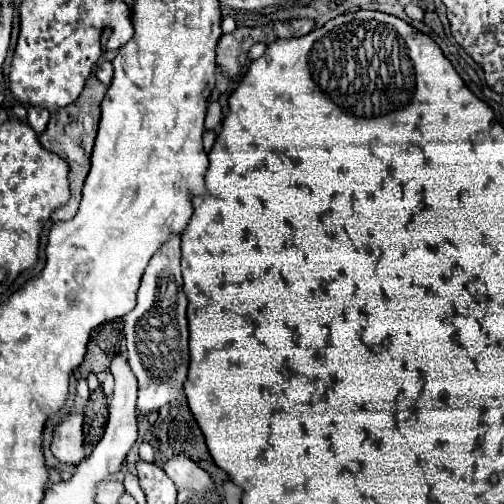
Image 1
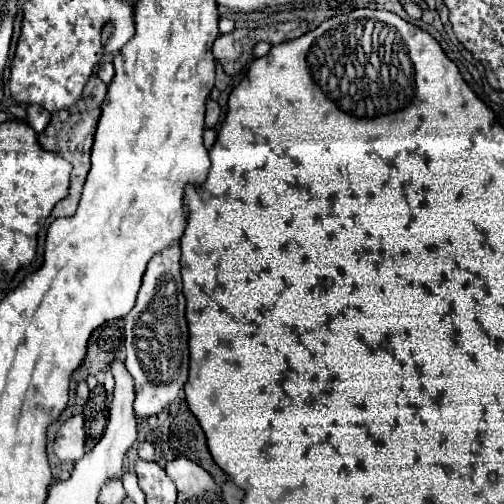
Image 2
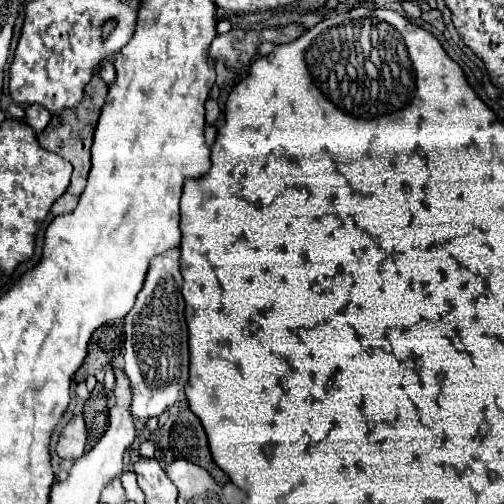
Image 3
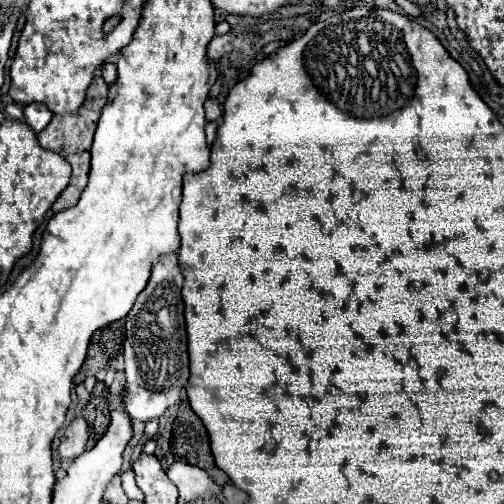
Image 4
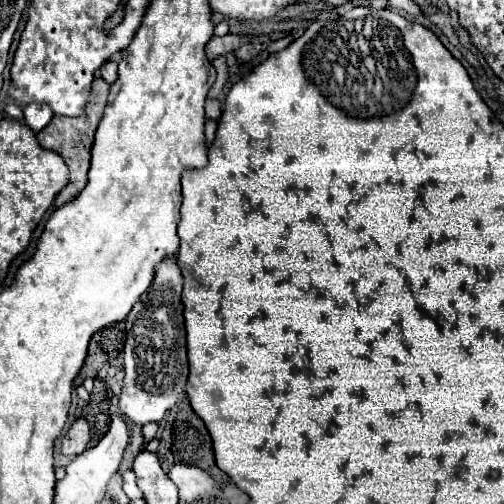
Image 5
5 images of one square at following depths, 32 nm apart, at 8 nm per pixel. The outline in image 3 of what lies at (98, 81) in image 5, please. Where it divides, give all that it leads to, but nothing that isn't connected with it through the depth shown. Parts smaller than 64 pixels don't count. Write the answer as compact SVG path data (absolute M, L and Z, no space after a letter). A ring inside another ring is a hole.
M94 74L94 78L90 80L90 84L86 86L84 90L84 100L80 102L80 112L72 112L68 116L56 116L54 122L48 124L48 128L44 132L38 134L38 142L42 148L46 150L52 150L64 158L70 160L70 164L74 166L74 172L72 172L72 180L70 180L70 186L68 190L64 192L66 196L60 196L60 200L56 200L56 204L52 206L52 214L58 216L58 214L64 214L64 212L70 212L76 208L78 204L78 198L86 186L86 178L88 178L88 170L90 170L90 146L92 146L92 136L94 136L94 128L96 128L96 122L98 122L98 116L100 116L100 110L104 106L104 100L106 100L106 92L108 92L108 84L104 84L104 80Z

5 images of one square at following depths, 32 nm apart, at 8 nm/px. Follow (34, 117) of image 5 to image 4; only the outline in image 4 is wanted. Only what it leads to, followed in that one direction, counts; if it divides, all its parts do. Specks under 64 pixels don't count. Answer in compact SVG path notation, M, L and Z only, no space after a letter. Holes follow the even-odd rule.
M28 104L24 106L24 120L34 132L40 132L52 120L52 112L44 104Z

